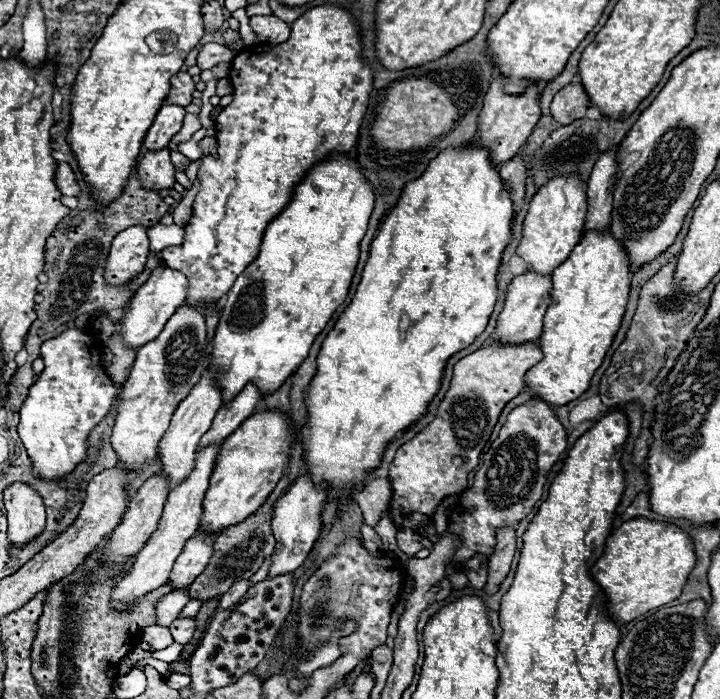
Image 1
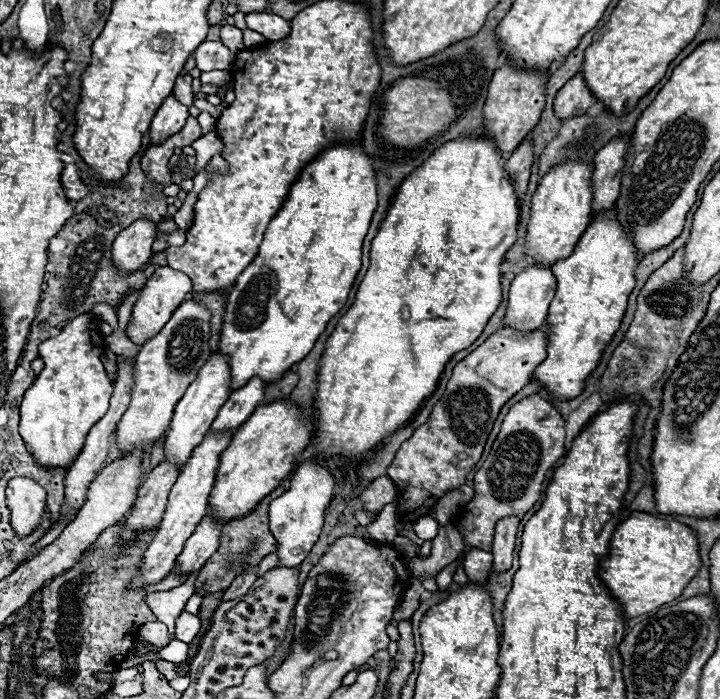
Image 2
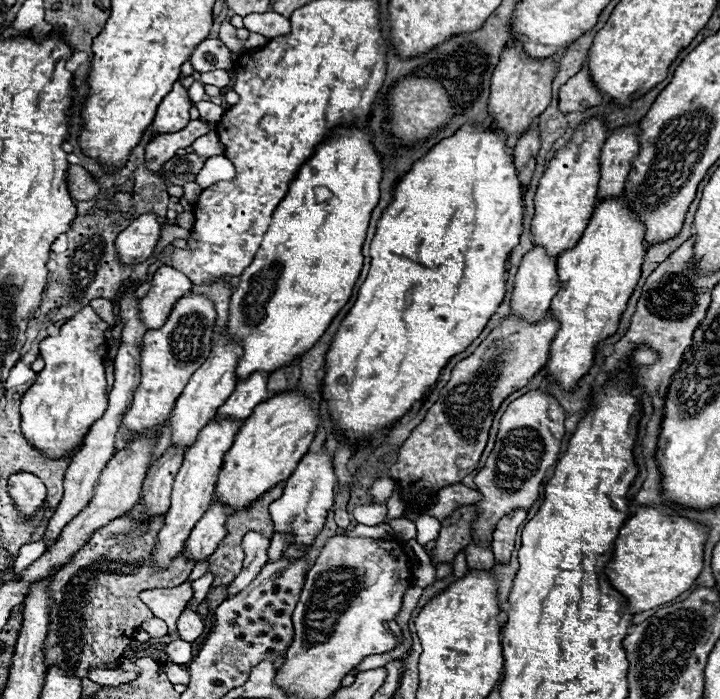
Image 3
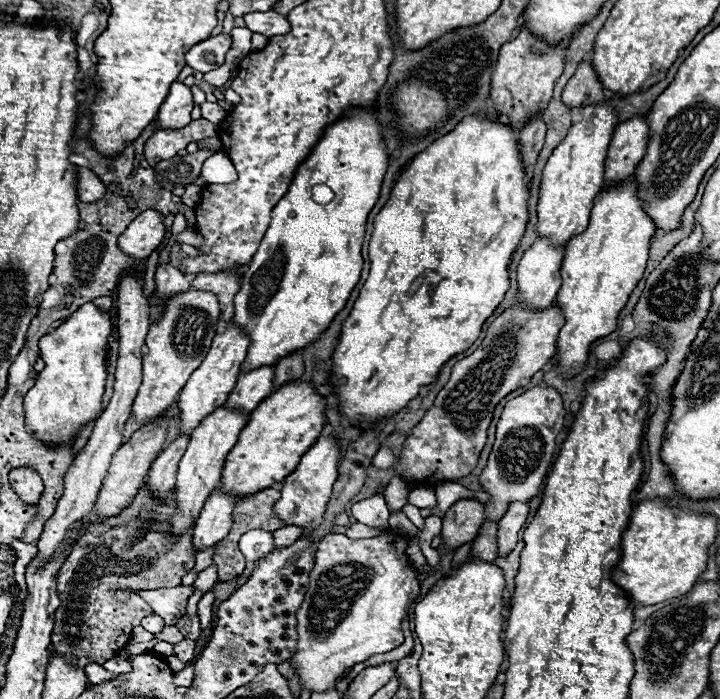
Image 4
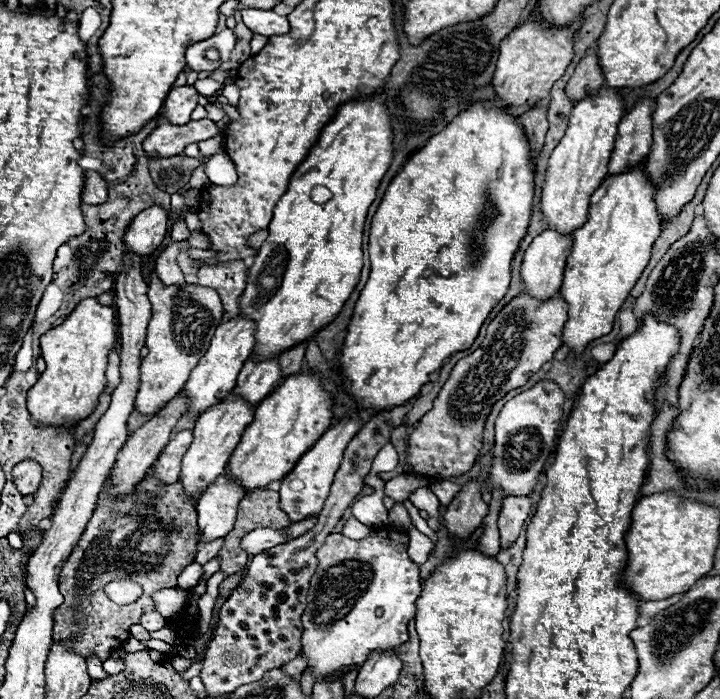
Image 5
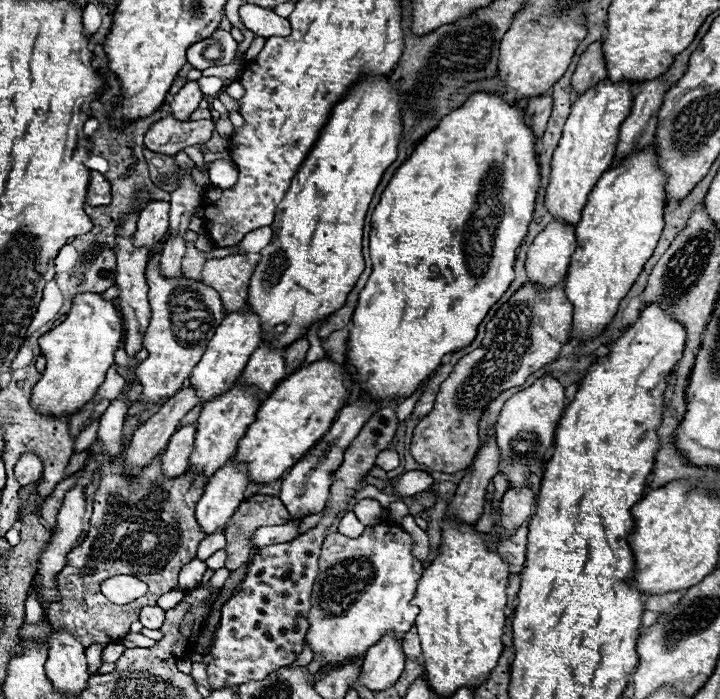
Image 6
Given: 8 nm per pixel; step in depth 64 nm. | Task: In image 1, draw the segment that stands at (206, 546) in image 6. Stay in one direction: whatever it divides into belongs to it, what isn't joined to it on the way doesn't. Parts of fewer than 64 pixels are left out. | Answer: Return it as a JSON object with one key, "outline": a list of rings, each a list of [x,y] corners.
{"outline":[[[188,588],[176,590],[176,592],[170,592],[170,594],[162,596],[162,598],[156,602],[156,606],[154,606],[156,616],[158,616],[158,624],[160,624],[160,626],[170,626],[170,624],[178,618],[178,614],[182,612],[182,608],[186,606],[188,600],[190,600]]]}

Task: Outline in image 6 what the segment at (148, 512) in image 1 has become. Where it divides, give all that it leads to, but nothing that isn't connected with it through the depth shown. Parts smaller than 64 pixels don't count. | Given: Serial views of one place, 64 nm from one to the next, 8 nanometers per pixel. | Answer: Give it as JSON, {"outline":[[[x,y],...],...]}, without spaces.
{"outline":[[[188,424],[176,430],[176,434],[170,438],[168,448],[162,454],[164,476],[180,476],[188,470],[188,460],[194,452],[194,436],[196,424]]]}

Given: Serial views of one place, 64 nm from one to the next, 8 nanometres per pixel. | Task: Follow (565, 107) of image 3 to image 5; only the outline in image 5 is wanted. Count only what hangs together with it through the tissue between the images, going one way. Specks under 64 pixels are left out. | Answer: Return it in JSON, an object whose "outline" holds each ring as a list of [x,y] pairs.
{"outline":[[[596,44],[588,48],[586,56],[578,62],[570,82],[566,84],[566,94],[572,102],[582,100],[584,96],[590,96],[592,92],[598,92],[598,88],[604,84],[604,74],[598,64]]]}

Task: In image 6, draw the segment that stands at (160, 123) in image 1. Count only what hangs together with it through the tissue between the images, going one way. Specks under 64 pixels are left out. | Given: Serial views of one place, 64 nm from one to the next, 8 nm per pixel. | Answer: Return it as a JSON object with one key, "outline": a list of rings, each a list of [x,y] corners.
{"outline":[[[192,80],[192,82],[186,82],[186,84],[182,86],[182,90],[172,98],[172,102],[170,102],[170,112],[176,114],[178,120],[186,120],[186,118],[190,118],[190,114],[198,108],[202,96],[204,96],[204,94],[200,92],[198,82],[194,82],[194,80]]]}

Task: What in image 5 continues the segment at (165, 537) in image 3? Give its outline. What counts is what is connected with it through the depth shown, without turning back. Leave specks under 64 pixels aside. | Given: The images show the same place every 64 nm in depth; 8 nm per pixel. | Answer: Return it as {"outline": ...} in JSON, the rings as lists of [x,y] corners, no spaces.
{"outline":[[[228,394],[222,402],[210,406],[208,410],[204,410],[200,414],[200,418],[194,426],[194,442],[188,448],[188,452],[184,454],[182,474],[180,474],[180,482],[184,484],[186,492],[194,500],[200,498],[204,488],[208,488],[208,484],[212,484],[212,480],[216,480],[216,476],[220,476],[220,472],[226,472],[226,464],[232,456],[232,450],[238,446],[242,432],[246,430],[246,426],[252,420],[254,420],[254,406],[234,394]]]}

